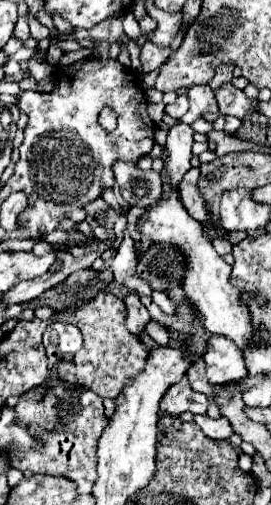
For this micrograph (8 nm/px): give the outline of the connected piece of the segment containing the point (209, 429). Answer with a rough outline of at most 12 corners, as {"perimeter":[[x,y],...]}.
{"perimeter":[[195,415],[195,423],[209,439],[229,439],[231,423],[223,417]]}

